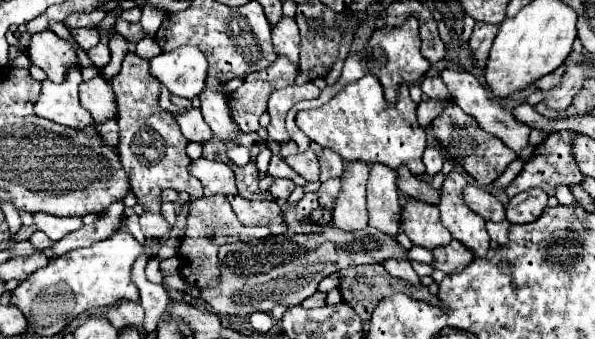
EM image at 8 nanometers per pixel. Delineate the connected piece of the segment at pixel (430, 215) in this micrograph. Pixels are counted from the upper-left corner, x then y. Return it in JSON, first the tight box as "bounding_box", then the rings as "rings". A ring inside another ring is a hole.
{"bounding_box":[401,198,453,250],"rings":[[[409,198],[401,208],[401,216],[405,218],[403,230],[415,246],[433,250],[447,246],[453,240],[441,224],[439,208],[435,204],[425,204],[421,200]]]}

